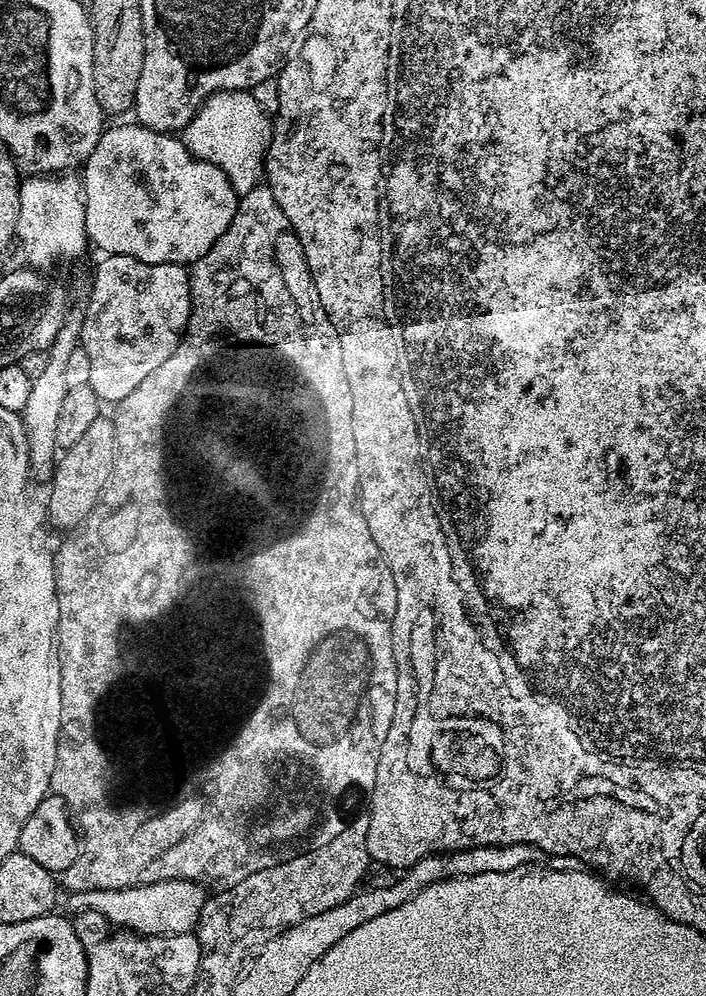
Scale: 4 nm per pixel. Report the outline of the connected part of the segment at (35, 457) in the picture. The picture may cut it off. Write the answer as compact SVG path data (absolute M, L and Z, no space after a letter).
M80 310L69 311L62 322L62 328L58 330L58 334L52 342L52 347L47 349L46 355L48 365L46 370L42 370L42 374L38 374L38 378L32 380L32 389L30 390L30 398L26 401L23 410L24 429L28 435L28 462L33 473L36 472L45 478L51 477L54 472L54 465L58 460L58 447L56 445L55 431L58 427L58 414L61 413L62 400L66 397L69 386L66 382L66 361L70 358L70 354L74 352L80 343L80 331L82 330L82 322L84 321L84 313Z

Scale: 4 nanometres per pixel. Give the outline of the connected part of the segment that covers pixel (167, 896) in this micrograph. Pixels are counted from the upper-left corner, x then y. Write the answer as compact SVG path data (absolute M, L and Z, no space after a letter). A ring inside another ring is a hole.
M163 880L157 884L140 884L136 888L99 888L83 893L82 900L87 911L103 913L113 925L121 929L147 936L162 936L195 929L206 899L203 890L194 880Z

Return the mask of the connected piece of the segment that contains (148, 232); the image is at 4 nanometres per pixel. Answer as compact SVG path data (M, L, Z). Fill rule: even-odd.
M138 122L131 123L120 124L117 128L112 128L112 126L105 127L104 133L100 135L98 146L94 146L90 158L82 166L82 173L84 172L84 176L82 175L82 191L84 194L88 239L93 245L97 244L102 250L101 253L104 254L138 258L147 264L182 264L191 266L206 255L210 250L210 246L214 246L214 242L218 242L218 238L222 238L222 234L226 234L226 226L230 226L230 222L236 213L238 197L234 186L230 186L230 178L226 178L226 174L222 174L222 170L218 170L218 166L214 166L205 160L199 160L199 158L194 156L192 151L184 145L183 139L167 132L155 132L149 128L143 128Z

